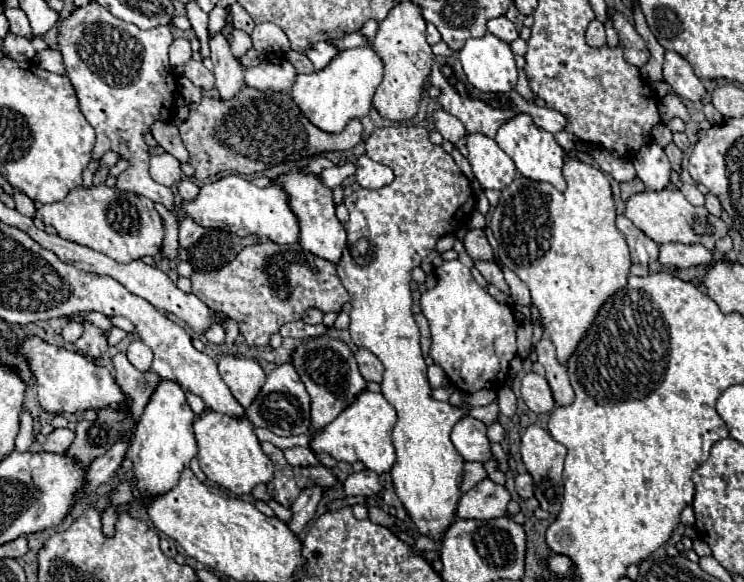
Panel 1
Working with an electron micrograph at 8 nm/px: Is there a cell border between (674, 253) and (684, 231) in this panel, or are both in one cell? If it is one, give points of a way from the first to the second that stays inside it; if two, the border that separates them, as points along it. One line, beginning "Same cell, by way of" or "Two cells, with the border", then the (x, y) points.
Two cells, with the border (660, 245), (666, 243), (681, 243), (686, 245), (700, 244), (701, 246), (704, 246), (707, 250), (709, 250), (709, 252), (715, 254)

